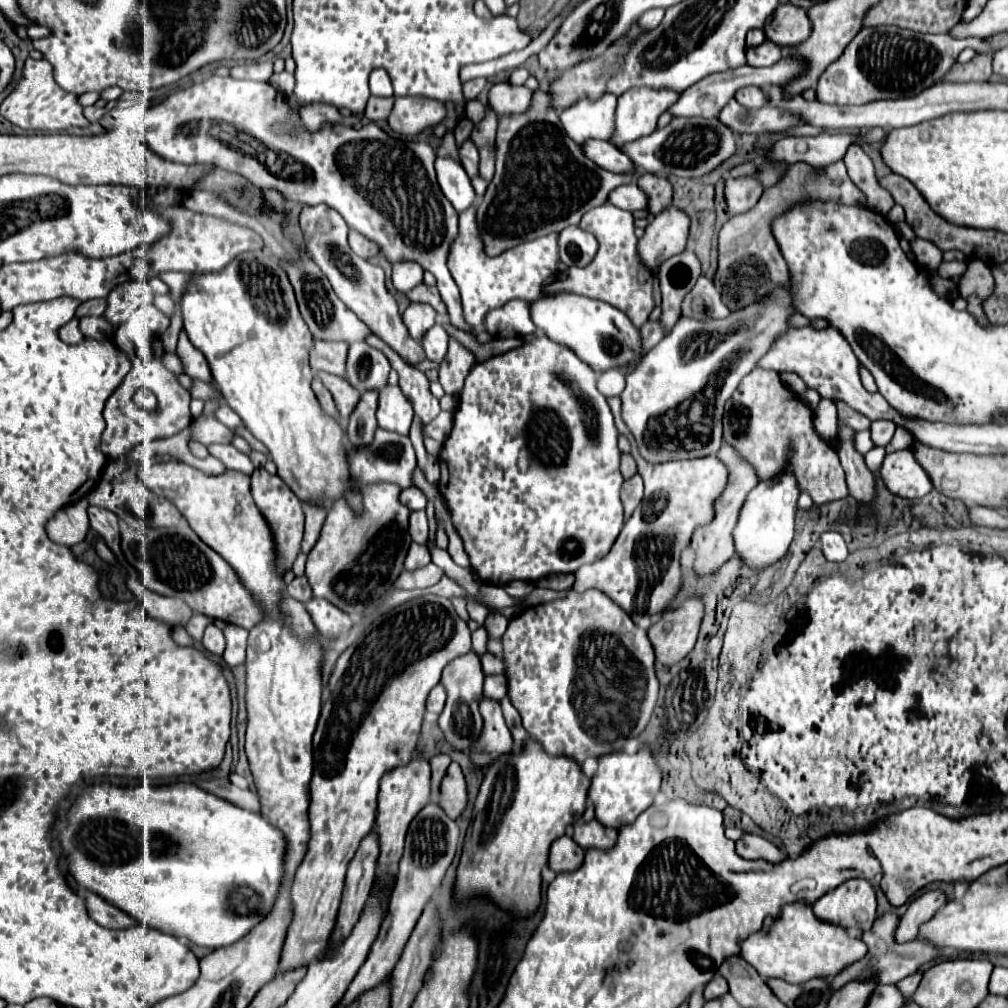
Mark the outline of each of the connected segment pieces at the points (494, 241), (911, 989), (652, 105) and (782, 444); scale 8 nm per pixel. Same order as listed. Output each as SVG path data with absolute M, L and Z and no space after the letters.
M537 89L537 91L535 91L535 101L531 101L531 109L527 109L527 113L517 113L515 117L497 117L497 123L499 123L499 125L497 125L497 163L495 163L495 175L493 175L493 181L489 183L489 187L487 187L487 193L485 193L483 201L481 201L479 207L477 207L477 223L479 223L479 231L481 231L481 235L483 235L485 251L487 251L489 257L495 257L495 255L499 255L499 253L503 253L503 251L507 251L507 249L511 249L511 247L523 243L523 241L533 241L533 239L543 237L543 235L547 235L547 233L559 233L559 231L565 229L567 225L579 225L579 221L581 221L583 213L587 213L587 209L593 209L595 205L603 205L603 203L607 201L609 193L611 193L615 187L627 185L627 183L631 183L631 181L635 179L635 177L623 177L623 173L605 171L605 169L597 167L595 163L591 163L591 161L583 155L583 151L579 149L579 145L567 137L567 133L565 133L565 129L563 129L563 125L561 125L561 121L559 121L559 115L557 115L557 113L551 109L551 105L549 105L549 99L551 99L551 95L549 95L547 91Z
M913 973L913 975L905 977L903 981L899 981L897 985L899 985L899 991L901 991L907 999L911 999L911 995L915 993L915 989L917 989L919 981L921 981L921 973Z
M631 89L631 93L623 93L617 103L613 143L619 147L625 141L649 135L657 127L659 115L677 99L679 93L671 93L671 89Z
M755 367L743 377L725 403L723 443L731 445L755 469L759 481L769 481L783 471L791 471L799 491L809 493L815 505L839 501L849 495L837 449L815 431L813 409L789 391L775 371Z

